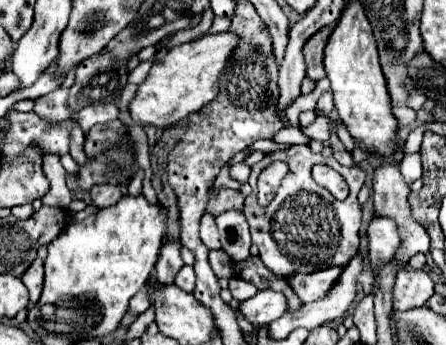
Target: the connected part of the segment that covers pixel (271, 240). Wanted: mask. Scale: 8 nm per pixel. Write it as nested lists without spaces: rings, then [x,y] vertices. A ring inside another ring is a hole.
[[[291,146],[289,150],[267,154],[261,162],[257,162],[251,170],[249,184],[253,192],[245,198],[243,212],[251,226],[253,244],[257,244],[259,248],[259,258],[275,276],[289,278],[291,274],[309,274],[325,270],[329,266],[347,266],[347,262],[357,254],[361,228],[361,206],[357,204],[357,192],[365,184],[365,172],[359,166],[343,168],[335,158],[323,158],[321,154],[313,154],[307,146]],[[277,160],[285,162],[289,166],[289,172],[281,180],[279,192],[265,208],[257,204],[257,178],[261,170],[265,170],[271,162]],[[315,164],[325,164],[337,170],[349,186],[349,198],[335,200],[331,192],[321,188],[311,178],[311,168]]]

